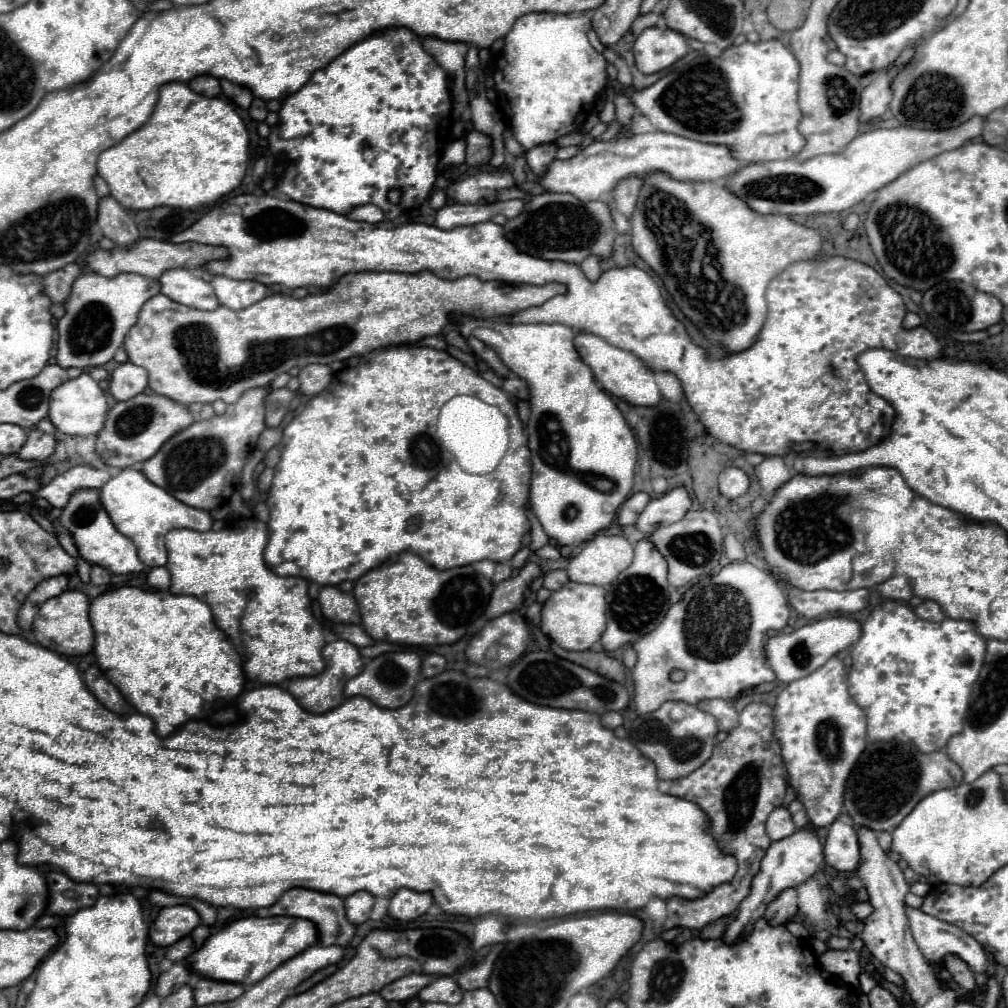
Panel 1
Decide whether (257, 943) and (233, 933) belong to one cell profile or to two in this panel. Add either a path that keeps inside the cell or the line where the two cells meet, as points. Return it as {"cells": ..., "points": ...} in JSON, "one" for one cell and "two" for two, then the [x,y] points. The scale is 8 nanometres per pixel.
{"cells":"one","points":[[253,928],[232,930]]}

